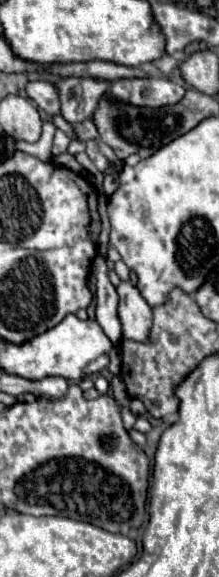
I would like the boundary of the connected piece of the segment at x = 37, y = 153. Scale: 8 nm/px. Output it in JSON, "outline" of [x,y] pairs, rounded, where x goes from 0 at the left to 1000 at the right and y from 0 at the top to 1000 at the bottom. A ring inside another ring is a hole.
{"outline":[[[233,210],[196,213],[196,231],[187,241],[160,248],[123,248],[123,244],[78,244],[78,258],[114,262],[187,279],[233,279],[242,265],[233,265],[233,248],[242,248],[242,231],[251,231],[251,217]]]}

